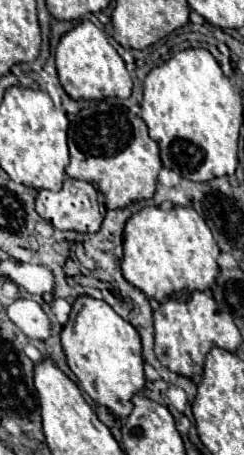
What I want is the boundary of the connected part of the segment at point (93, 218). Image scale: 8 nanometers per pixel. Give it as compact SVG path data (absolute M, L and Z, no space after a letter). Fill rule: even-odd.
M67 177L63 183L61 191L47 191L41 189L37 199L35 199L35 209L37 213L49 221L55 229L61 231L77 231L77 233L95 233L101 227L101 213L99 213L99 203L97 203L97 191L91 183L87 181L79 181L79 179L71 179Z

